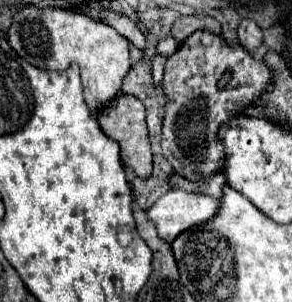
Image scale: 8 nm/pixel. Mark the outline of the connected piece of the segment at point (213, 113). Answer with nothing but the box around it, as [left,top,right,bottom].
[161,31,269,181]

